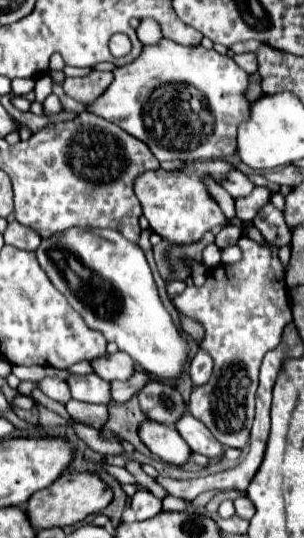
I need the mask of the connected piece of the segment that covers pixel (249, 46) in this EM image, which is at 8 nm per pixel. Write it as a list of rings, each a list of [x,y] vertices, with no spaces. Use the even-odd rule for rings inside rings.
[[[253,39],[253,41],[245,41],[245,43],[237,43],[237,45],[233,45],[231,51],[233,51],[233,53],[255,53],[261,45],[265,45],[265,43]]]

